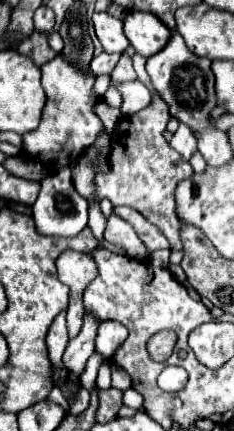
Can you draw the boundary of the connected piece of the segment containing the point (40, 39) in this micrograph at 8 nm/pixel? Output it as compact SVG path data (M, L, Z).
M32 31L32 37L30 39L24 39L20 43L20 53L34 57L34 63L38 67L42 67L44 63L48 63L52 57L56 57L56 53L48 45L46 35L40 33L40 31Z

